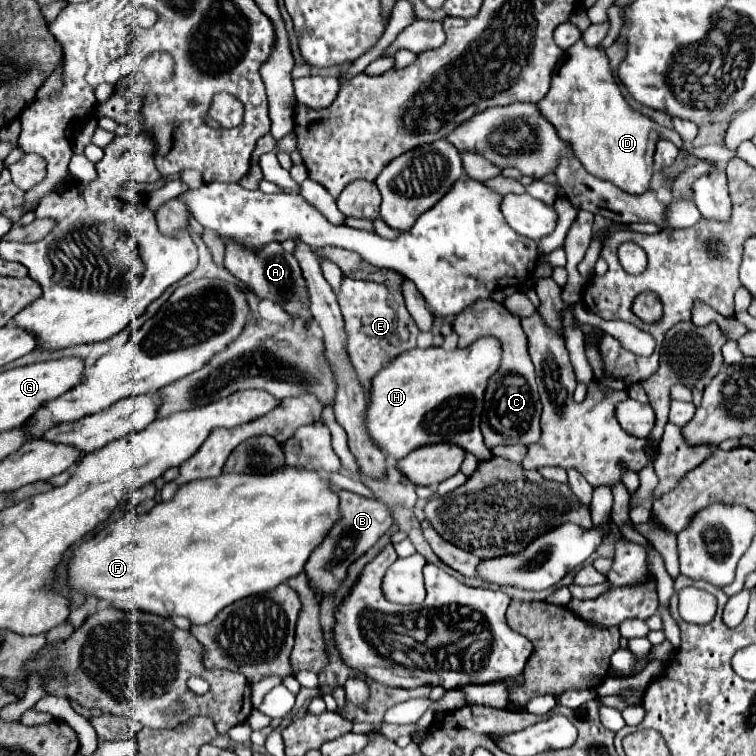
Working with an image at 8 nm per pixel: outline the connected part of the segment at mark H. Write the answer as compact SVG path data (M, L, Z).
M480 337L466 349L456 347L452 351L446 351L442 347L430 347L402 353L372 379L374 385L370 405L366 409L368 433L372 433L376 445L394 459L404 459L410 451L432 443L456 443L476 455L478 461L490 459L492 453L484 445L480 433L480 413L484 407L484 391L488 387L490 377L500 369L500 361L502 345L496 337Z

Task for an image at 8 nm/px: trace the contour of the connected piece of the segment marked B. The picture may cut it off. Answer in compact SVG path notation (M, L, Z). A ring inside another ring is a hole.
M340 491L340 509L342 509L342 519L330 529L328 537L324 539L324 545L320 545L320 549L316 549L316 553L312 553L312 557L308 559L308 563L304 567L310 587L316 589L320 593L320 597L332 595L338 589L338 585L346 579L348 567L358 557L362 557L366 551L370 551L376 545L376 541L392 525L390 509L384 503L380 503L376 499L360 497L350 491Z

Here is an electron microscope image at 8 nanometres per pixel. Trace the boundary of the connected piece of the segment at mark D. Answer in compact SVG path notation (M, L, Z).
M578 41L566 53L564 63L552 77L550 93L536 105L540 115L552 123L560 139L570 145L572 155L590 175L612 181L616 187L632 195L646 193L650 189L656 143L664 137L676 137L676 145L684 147L682 137L674 129L664 129L640 115L624 101L602 49L586 47Z

